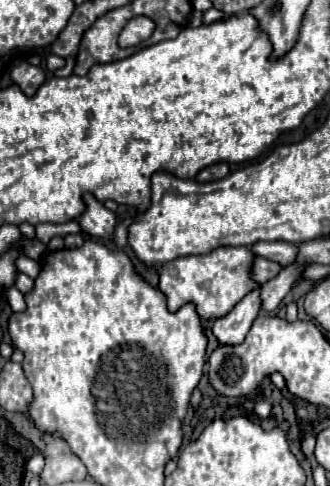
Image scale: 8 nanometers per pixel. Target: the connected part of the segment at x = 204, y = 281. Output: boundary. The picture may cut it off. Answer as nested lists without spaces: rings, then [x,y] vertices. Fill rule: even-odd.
[[[217,247],[205,255],[177,257],[165,263],[159,275],[159,289],[167,297],[169,311],[175,313],[183,305],[193,303],[201,319],[219,319],[227,315],[247,293],[261,287],[251,277],[255,257],[257,255],[249,247]]]

